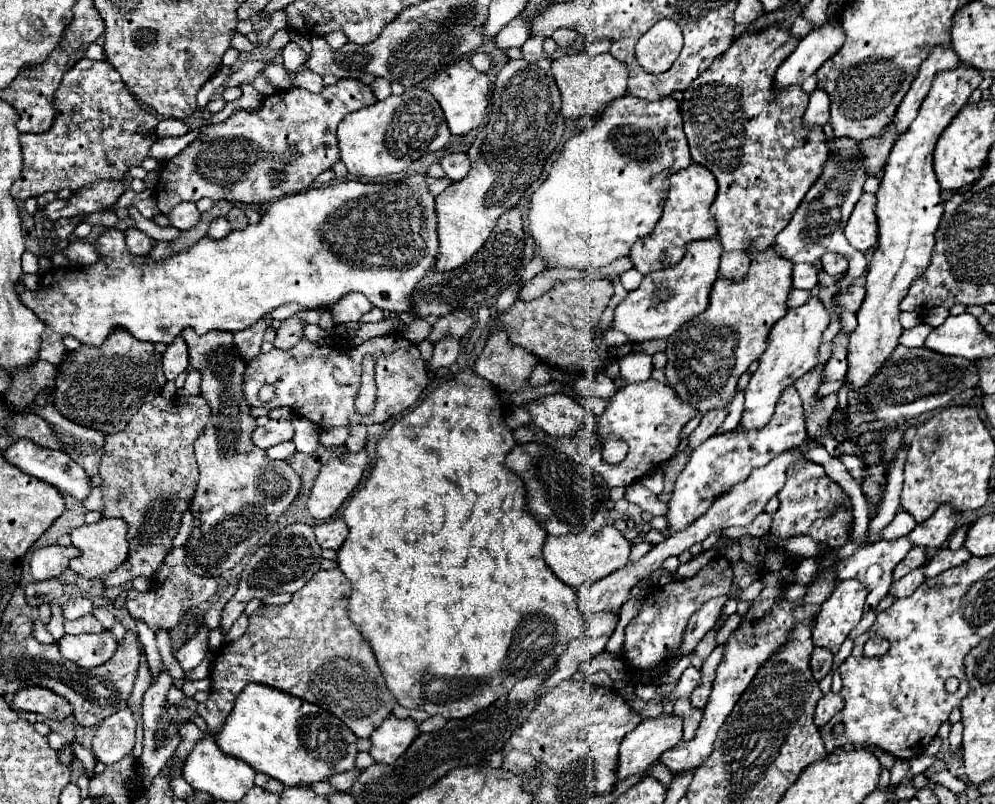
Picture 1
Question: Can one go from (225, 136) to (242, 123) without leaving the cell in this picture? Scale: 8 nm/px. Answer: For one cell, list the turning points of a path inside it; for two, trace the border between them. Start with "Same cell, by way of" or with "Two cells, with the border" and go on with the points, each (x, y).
Same cell, by way of (231, 124)

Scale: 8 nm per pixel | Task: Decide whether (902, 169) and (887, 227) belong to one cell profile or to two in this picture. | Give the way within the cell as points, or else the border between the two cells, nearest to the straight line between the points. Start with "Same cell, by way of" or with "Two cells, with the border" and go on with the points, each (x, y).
Same cell, by way of (897, 182), (905, 201)

